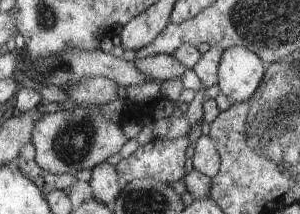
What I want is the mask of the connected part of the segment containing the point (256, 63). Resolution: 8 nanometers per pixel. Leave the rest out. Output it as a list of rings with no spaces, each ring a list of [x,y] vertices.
[[[245,47],[223,50],[218,65],[218,85],[232,103],[247,101],[262,83],[267,65]]]

